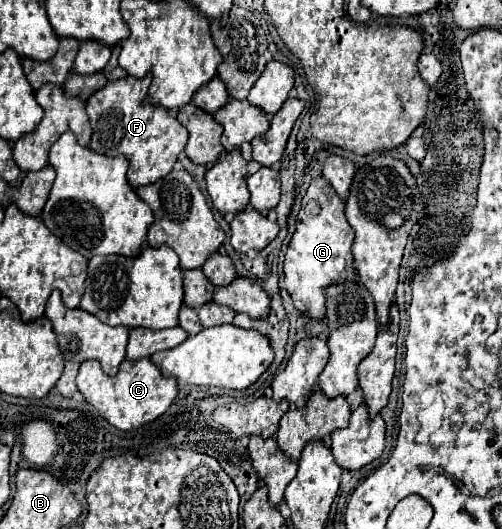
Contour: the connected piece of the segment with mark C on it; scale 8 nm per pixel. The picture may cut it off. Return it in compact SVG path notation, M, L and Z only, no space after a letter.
M150 359L140 361L122 361L118 375L108 377L98 361L84 361L80 367L80 373L76 377L76 385L84 399L98 409L98 413L114 427L122 431L138 429L160 415L168 411L168 407L174 403L178 389L176 379L162 377L160 369Z

